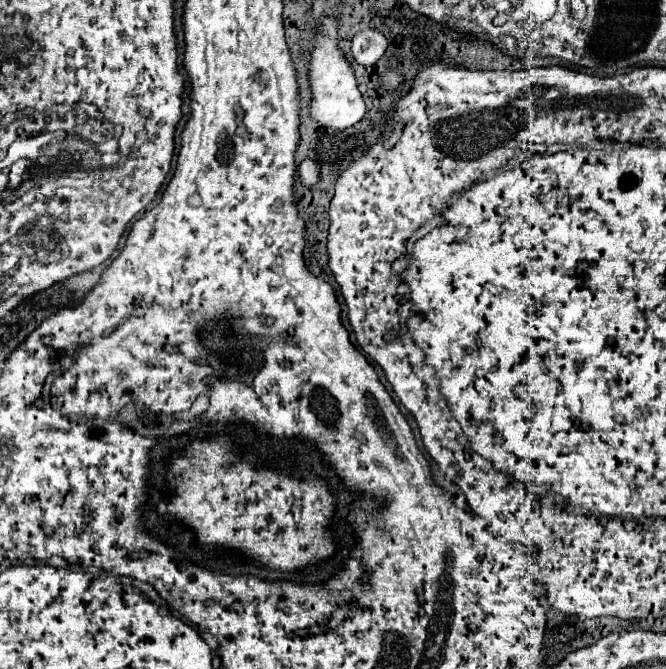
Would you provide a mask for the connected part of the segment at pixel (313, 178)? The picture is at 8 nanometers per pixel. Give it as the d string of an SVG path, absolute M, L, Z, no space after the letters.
M306 158L300 164L300 182L302 182L302 186L312 188L318 180L320 180L320 166L318 166L318 162Z

